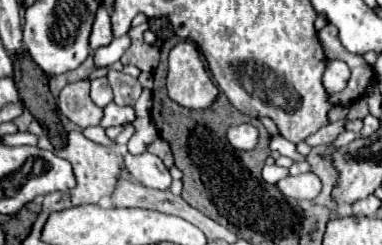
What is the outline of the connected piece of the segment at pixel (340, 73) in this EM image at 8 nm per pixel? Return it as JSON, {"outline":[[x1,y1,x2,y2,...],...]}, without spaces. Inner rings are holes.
{"outline":[[329,61,325,75,323,75,323,85,329,95,341,93,347,87,349,79,349,67,343,61]]}

